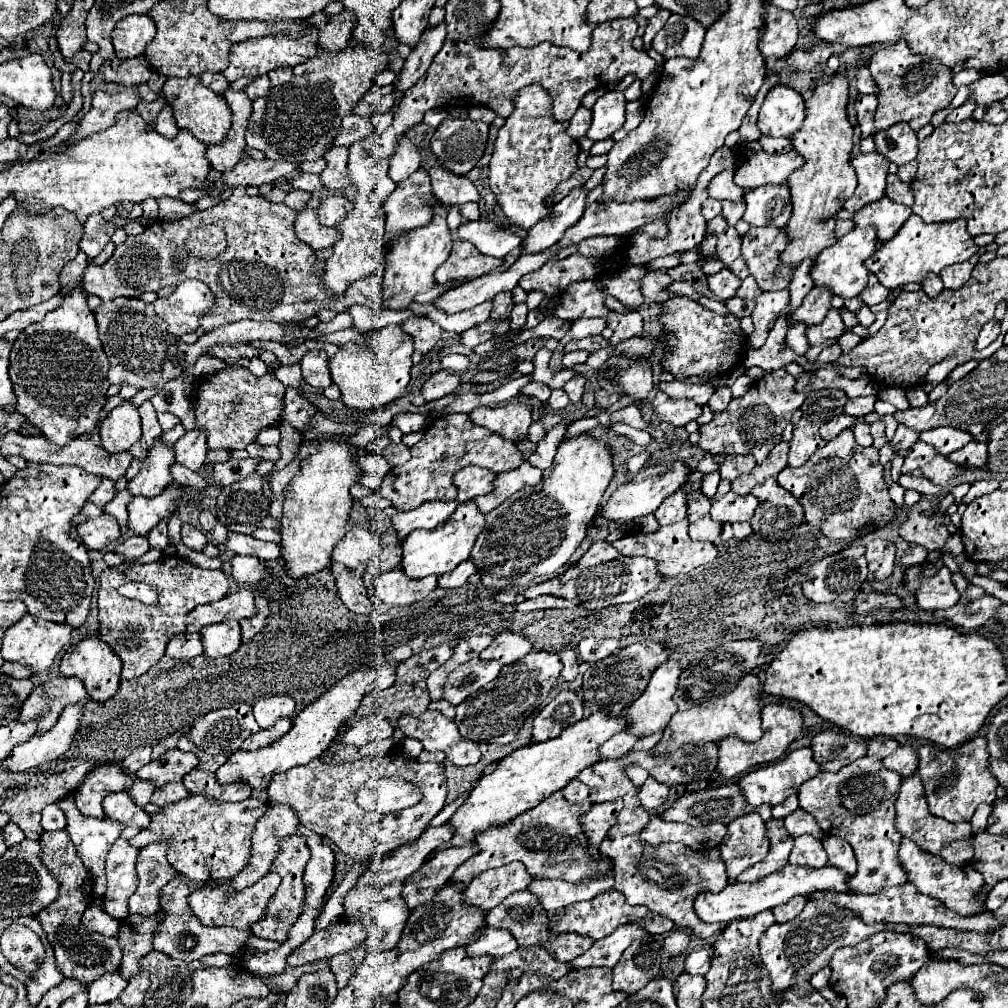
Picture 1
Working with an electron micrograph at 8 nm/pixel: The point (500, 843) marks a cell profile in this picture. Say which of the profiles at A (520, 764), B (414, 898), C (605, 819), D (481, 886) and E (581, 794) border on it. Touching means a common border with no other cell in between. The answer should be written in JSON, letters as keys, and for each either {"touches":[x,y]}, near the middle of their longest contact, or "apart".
{"A":{"touches":[516,818]},"B":{"touches":[464,862]},"C":{"touches":[586,834]},"D":{"touches":[503,865]},"E":{"touches":[568,802]}}

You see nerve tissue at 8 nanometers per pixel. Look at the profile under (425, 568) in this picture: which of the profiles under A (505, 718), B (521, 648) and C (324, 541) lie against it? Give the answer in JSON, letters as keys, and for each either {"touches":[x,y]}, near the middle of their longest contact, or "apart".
{"A":"apart","B":"apart","C":"apart"}

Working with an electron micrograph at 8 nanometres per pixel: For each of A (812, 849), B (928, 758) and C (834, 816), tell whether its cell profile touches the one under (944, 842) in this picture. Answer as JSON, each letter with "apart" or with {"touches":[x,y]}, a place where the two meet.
{"A":"apart","B":{"touches":[928,808]},"C":{"touches":[895,811]}}

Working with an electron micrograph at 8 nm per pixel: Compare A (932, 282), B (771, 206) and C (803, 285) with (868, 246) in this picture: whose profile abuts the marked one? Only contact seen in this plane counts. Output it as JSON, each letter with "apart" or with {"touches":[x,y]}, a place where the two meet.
{"A":"apart","B":"apart","C":{"touches":[810,275]}}

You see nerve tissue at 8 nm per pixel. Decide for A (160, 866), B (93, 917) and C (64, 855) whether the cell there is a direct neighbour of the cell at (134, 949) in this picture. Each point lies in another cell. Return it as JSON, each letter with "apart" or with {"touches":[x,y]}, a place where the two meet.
{"A":{"touches":[145,915]},"B":{"touches":[117,929]},"C":{"touches":[122,952]}}

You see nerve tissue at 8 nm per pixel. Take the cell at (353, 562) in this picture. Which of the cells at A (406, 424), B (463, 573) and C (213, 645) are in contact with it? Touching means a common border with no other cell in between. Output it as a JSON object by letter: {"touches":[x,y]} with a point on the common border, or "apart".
{"A":"apart","B":"apart","C":"apart"}

